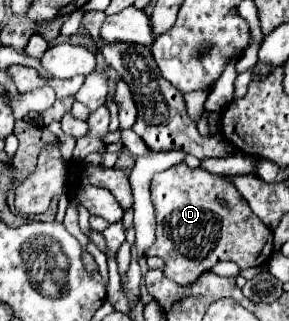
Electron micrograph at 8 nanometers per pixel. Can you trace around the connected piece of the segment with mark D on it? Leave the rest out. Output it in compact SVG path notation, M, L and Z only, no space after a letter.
M186 163L174 165L152 177L152 205L156 209L156 241L146 251L146 257L162 257L166 261L166 277L178 285L194 281L200 273L212 269L218 261L234 261L240 269L264 265L272 253L272 231L250 211L244 197L222 175L212 175L202 167L190 169Z

